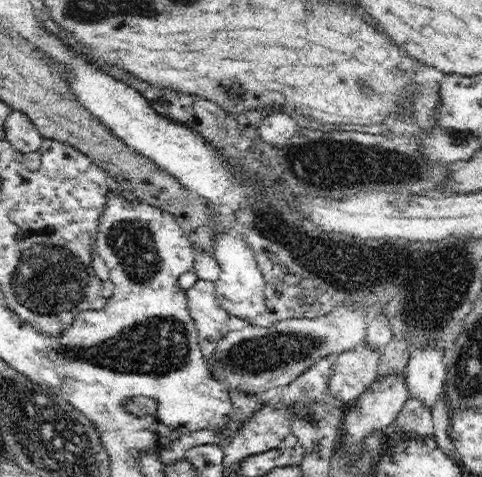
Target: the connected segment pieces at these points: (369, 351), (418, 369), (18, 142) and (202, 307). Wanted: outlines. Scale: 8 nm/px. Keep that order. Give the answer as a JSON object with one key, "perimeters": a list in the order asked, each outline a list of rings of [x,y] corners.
{"perimeters":[[[[364,346],[340,354],[333,362],[328,394],[339,405],[348,406],[355,402],[365,392],[365,388],[377,380],[381,352],[371,346]]],[[[420,348],[412,352],[407,363],[405,383],[409,398],[418,398],[431,410],[445,392],[445,353],[441,348]]],[[[12,108],[3,124],[6,139],[19,153],[38,151],[44,138],[21,110]]],[[[198,279],[192,287],[185,290],[188,312],[194,319],[194,324],[199,335],[198,343],[207,363],[212,360],[218,342],[222,340],[222,338],[225,338],[226,334],[230,332],[230,327],[228,327],[228,313],[226,313],[226,309],[222,308],[220,303],[218,303],[214,286],[215,283],[213,282]]]]}

